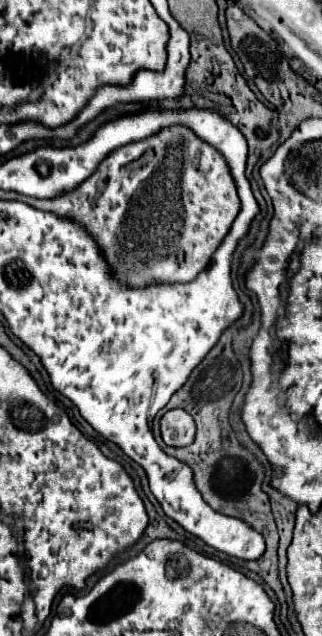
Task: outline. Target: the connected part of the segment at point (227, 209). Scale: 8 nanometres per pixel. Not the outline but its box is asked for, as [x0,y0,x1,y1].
[33,126,239,288]

